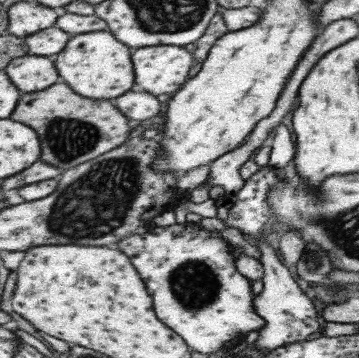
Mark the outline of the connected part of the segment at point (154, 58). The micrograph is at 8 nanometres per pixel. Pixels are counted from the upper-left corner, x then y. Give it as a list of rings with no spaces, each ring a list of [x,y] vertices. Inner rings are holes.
[[[184,46],[137,48],[133,53],[137,67],[137,85],[153,95],[175,94],[192,76],[194,54]]]

